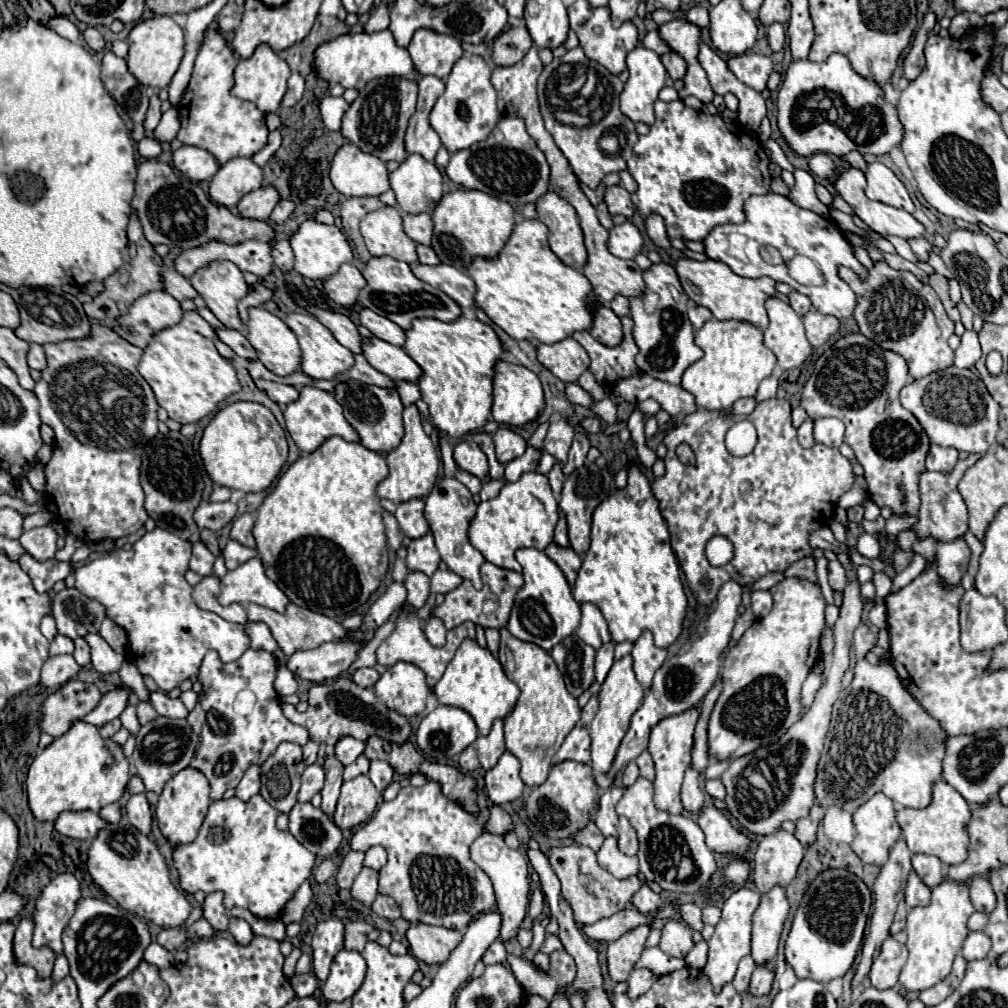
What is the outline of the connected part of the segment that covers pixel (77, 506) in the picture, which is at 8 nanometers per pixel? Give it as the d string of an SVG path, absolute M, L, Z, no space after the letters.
M92 324L90 334L86 338L80 340L64 340L64 342L56 342L56 344L44 344L46 350L46 360L48 366L42 370L40 380L36 382L34 394L40 400L40 418L44 424L48 424L54 434L56 434L56 444L54 444L54 454L50 458L50 462L44 468L46 474L46 490L44 490L44 502L46 502L46 510L56 514L60 518L60 522L66 526L66 530L70 534L74 534L78 540L86 542L86 544L94 544L98 540L118 540L124 538L136 530L140 530L144 526L144 522L148 520L148 514L144 512L144 492L138 480L138 466L140 466L140 454L144 450L144 446L158 434L158 418L156 418L156 410L158 410L158 402L154 398L152 388L148 386L148 382L138 374L136 364L142 356L142 350L132 346L130 342L124 342L116 332L112 332L108 326L102 324Z

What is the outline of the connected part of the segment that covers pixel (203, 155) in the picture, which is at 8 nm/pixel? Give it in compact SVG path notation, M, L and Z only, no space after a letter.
M180 146L174 152L174 166L192 182L210 180L220 168L218 160L208 150L198 146Z

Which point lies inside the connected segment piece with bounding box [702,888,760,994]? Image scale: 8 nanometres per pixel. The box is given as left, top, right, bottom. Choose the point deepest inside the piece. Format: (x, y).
(731, 940)

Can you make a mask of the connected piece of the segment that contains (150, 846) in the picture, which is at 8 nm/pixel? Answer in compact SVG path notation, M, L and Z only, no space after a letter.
M126 820L110 822L96 834L88 848L86 868L92 880L122 908L154 922L156 926L180 926L192 912L186 896L172 884L170 870L158 846Z

